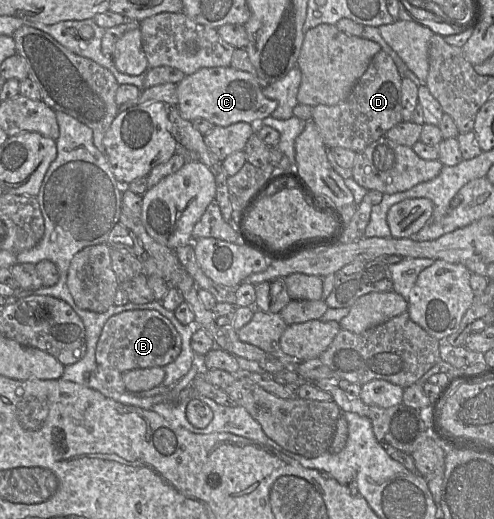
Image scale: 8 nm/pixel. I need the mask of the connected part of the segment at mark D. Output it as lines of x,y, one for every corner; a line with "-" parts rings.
380,50
374,55
367,70
344,101
333,106
316,105
311,107
312,120
318,128
327,148
343,147
358,153
380,137
385,136
389,129
402,122
401,84
402,76
393,59
386,52

